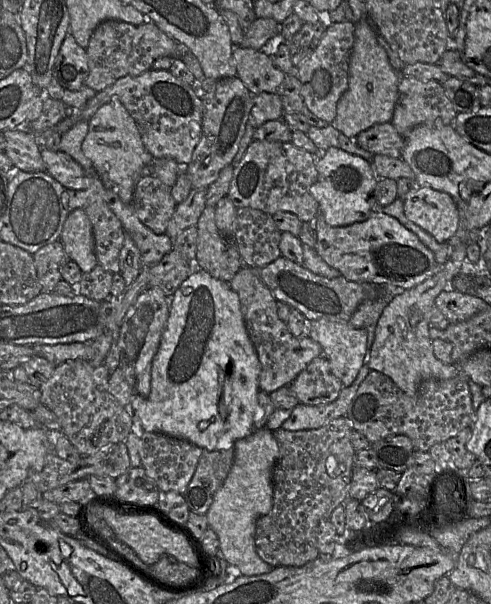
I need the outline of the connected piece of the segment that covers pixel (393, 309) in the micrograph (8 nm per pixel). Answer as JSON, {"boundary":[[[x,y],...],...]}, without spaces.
{"boundary":[[[468,243],[452,246],[453,250],[441,269],[426,281],[404,291],[386,305],[380,315],[374,340],[364,358],[364,364],[388,376],[406,395],[414,396],[420,384],[427,379],[451,379],[460,373],[455,364],[445,364],[436,358],[429,335],[429,315],[435,298],[448,289],[453,279],[461,274]]]}

